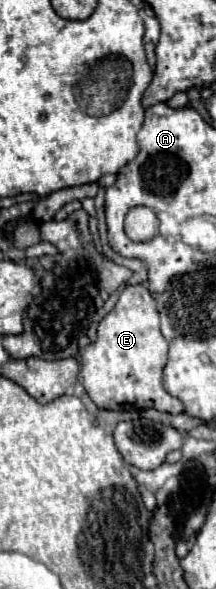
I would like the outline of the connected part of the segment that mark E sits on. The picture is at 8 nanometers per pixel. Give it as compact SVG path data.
M127 285L111 313L101 319L93 345L79 349L81 377L87 395L99 409L143 411L157 409L171 415L183 413L181 399L169 395L163 387L163 367L167 361L167 341L159 331L157 303L145 285Z

